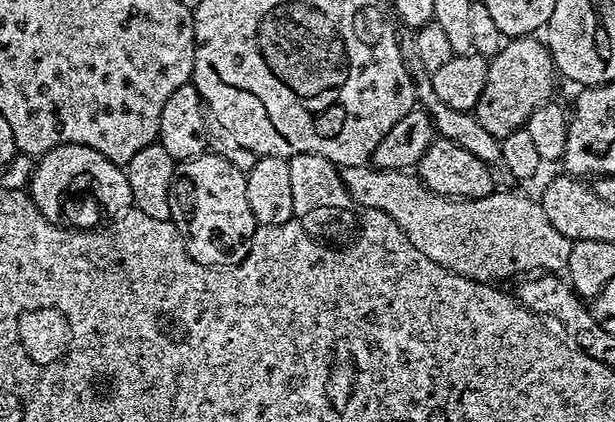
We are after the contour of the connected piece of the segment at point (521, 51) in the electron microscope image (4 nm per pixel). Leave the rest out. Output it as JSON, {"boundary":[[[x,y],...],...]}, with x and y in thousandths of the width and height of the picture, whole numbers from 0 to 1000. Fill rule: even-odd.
{"boundary":[[[865,83],[834,88],[815,114],[805,135],[793,145],[790,197],[774,246],[771,275],[797,320],[811,329],[829,320],[839,306],[854,303],[859,294],[862,263],[899,227],[898,173],[901,182],[901,156],[898,152],[898,133],[891,123],[886,100],[883,95],[870,97],[872,92]]]}

